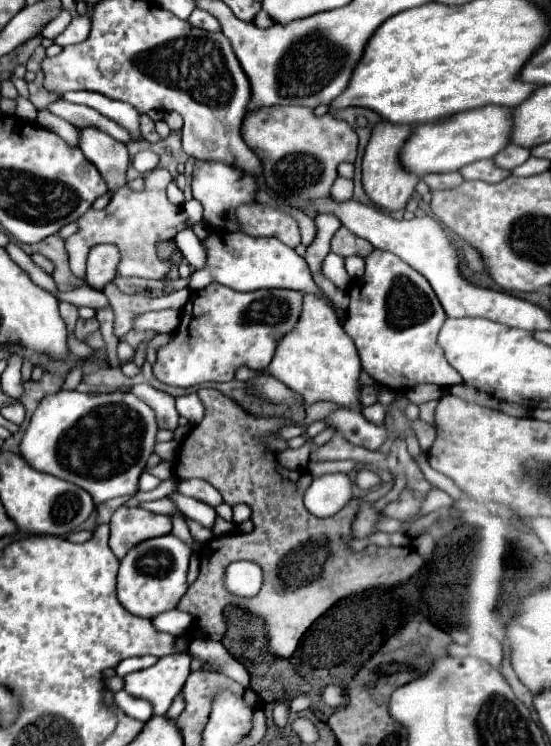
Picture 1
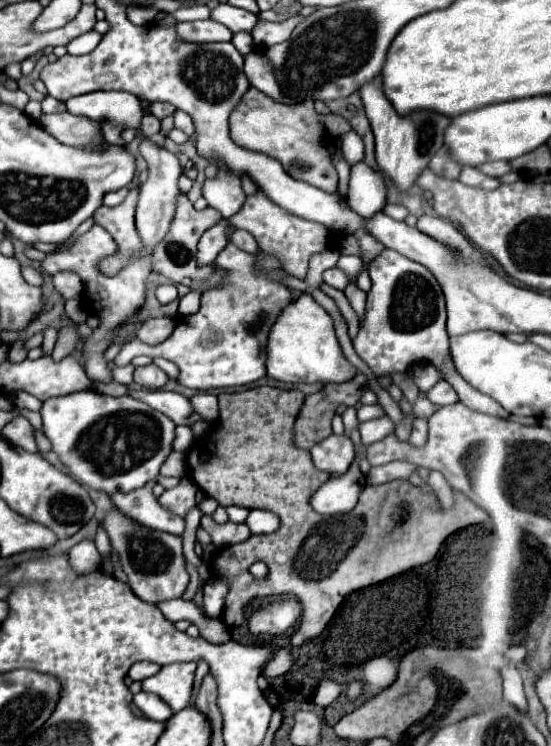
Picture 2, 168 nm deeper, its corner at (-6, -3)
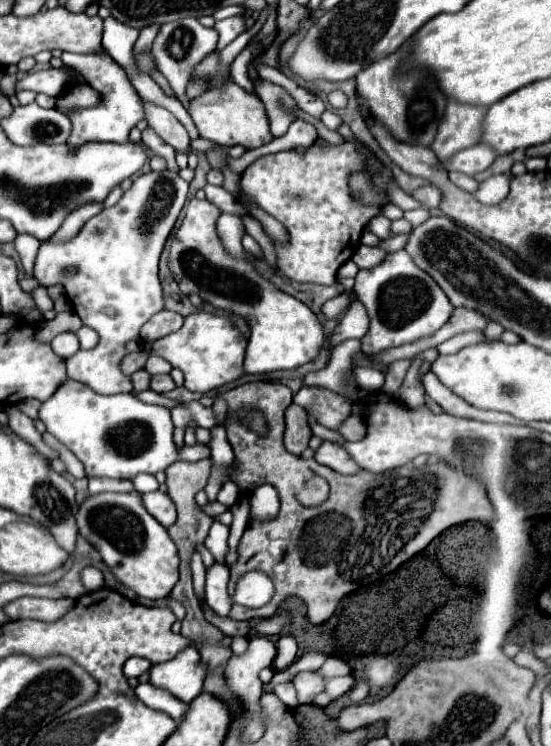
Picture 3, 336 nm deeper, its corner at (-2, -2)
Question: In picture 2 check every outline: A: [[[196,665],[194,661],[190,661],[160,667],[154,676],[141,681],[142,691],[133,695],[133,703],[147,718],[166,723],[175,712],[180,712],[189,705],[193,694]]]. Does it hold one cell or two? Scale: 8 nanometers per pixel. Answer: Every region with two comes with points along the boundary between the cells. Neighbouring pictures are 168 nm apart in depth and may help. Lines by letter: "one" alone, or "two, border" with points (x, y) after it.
A: two, border (142, 691), (156, 693), (174, 712)

